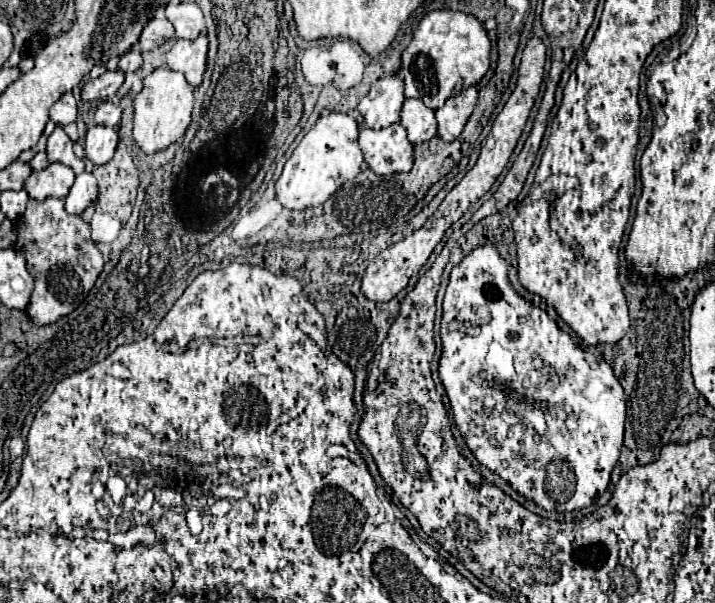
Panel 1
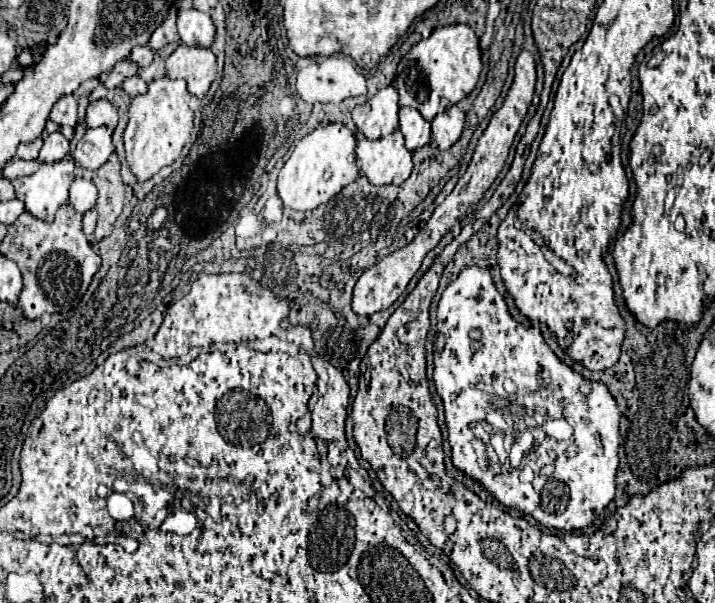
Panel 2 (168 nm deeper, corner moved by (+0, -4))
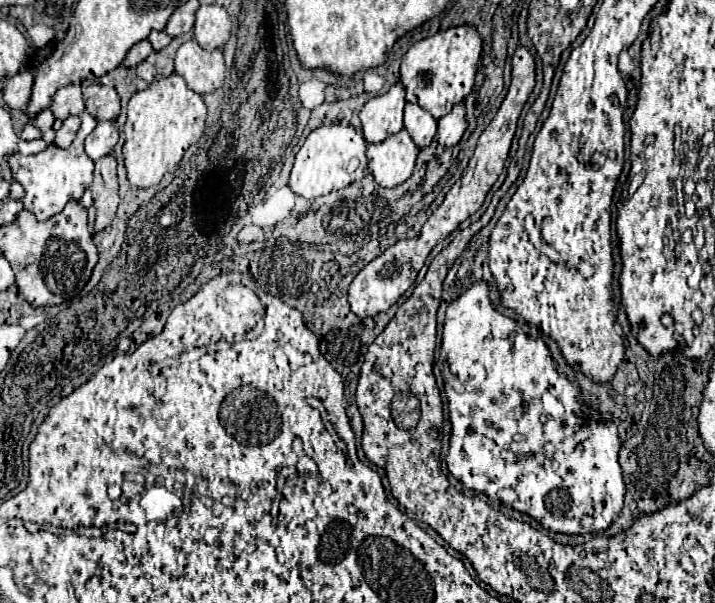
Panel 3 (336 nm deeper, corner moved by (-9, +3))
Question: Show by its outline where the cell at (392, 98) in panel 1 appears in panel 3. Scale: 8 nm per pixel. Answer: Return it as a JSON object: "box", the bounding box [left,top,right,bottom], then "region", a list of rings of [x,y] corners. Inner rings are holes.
{"box":[359,83,405,143],"region":[[[395,83],[387,93],[369,99],[359,113],[365,139],[369,143],[379,143],[389,135],[401,131],[403,107],[405,107],[405,89],[401,83]]]}

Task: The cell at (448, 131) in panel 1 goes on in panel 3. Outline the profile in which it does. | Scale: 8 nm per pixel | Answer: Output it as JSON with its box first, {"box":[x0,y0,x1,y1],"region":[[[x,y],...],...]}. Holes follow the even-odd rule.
{"box":[437,103,467,147],"region":[[[465,103],[453,105],[453,109],[439,119],[439,133],[437,141],[443,147],[453,147],[461,141],[463,133],[467,129],[467,119],[465,119]]]}

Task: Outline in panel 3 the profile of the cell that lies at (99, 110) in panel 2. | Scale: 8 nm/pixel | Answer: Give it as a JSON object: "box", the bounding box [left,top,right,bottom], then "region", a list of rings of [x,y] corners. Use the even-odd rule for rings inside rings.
{"box":[83,83,121,121],"region":[[[101,83],[91,85],[83,91],[85,107],[97,121],[115,121],[121,111],[119,95],[113,87],[105,87]]]}

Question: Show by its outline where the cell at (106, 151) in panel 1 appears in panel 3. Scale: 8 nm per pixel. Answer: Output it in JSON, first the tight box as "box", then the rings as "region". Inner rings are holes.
{"box":[85,121,117,161],"region":[[[111,121],[97,123],[97,127],[85,139],[85,151],[93,161],[109,155],[115,145],[117,145],[117,127]]]}

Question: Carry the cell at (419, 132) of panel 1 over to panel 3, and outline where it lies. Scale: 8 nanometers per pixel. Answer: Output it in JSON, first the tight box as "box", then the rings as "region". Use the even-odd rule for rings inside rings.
{"box":[405,103,437,147],"region":[[[407,103],[405,105],[405,129],[411,133],[411,139],[415,141],[415,145],[427,147],[437,133],[437,121],[423,107],[415,103]]]}

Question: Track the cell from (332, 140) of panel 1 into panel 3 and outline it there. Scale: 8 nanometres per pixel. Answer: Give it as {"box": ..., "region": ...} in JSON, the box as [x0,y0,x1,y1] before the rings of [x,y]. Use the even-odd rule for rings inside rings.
{"box":[289,123,367,199],"region":[[[343,123],[321,125],[305,139],[303,147],[295,155],[295,163],[289,179],[291,191],[305,199],[315,199],[331,191],[343,189],[353,181],[359,181],[367,169],[365,145],[367,145],[365,137],[351,125],[343,125]]]}

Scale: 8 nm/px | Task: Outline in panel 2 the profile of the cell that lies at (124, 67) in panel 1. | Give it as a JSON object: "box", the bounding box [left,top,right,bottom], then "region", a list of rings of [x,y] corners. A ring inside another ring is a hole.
{"box":[130,46,154,68],"region":[[[138,46],[138,48],[134,48],[132,54],[130,54],[130,60],[134,60],[140,68],[142,68],[142,66],[148,66],[148,64],[152,62],[152,58],[154,58],[154,52],[152,52],[148,46]]]}

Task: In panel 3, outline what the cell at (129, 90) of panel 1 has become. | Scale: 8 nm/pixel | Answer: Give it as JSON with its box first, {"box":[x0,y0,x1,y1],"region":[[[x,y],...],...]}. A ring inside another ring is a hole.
{"box":[135,59,155,83],"region":[[[147,59],[147,61],[139,63],[139,65],[137,65],[137,69],[135,69],[135,73],[137,73],[137,77],[139,77],[139,79],[143,79],[143,81],[151,83],[151,81],[155,79],[155,67],[153,67],[151,59]]]}

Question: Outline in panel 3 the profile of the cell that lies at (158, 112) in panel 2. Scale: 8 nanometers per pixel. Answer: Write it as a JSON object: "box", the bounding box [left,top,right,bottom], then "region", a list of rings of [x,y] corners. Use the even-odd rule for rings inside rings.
{"box":[123,73,207,189],"region":[[[177,73],[153,81],[147,89],[137,91],[129,101],[125,121],[123,155],[129,183],[137,189],[157,185],[167,171],[177,167],[183,153],[201,139],[205,131],[205,117],[207,107],[201,95],[191,91],[185,79]]]}

